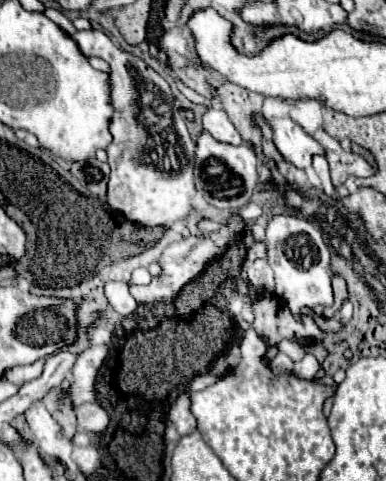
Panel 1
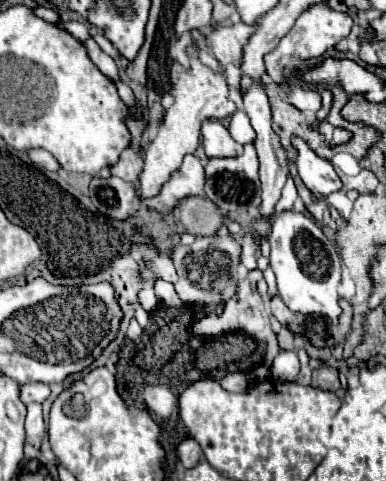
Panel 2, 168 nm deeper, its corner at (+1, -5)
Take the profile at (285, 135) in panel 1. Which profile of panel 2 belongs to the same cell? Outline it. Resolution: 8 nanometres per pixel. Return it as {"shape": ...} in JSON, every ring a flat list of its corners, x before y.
{"shape":[[293,136,291,144,295,148,295,166,299,178,315,196,329,196,331,192,341,188,341,180,329,160,319,158,299,136]]}

